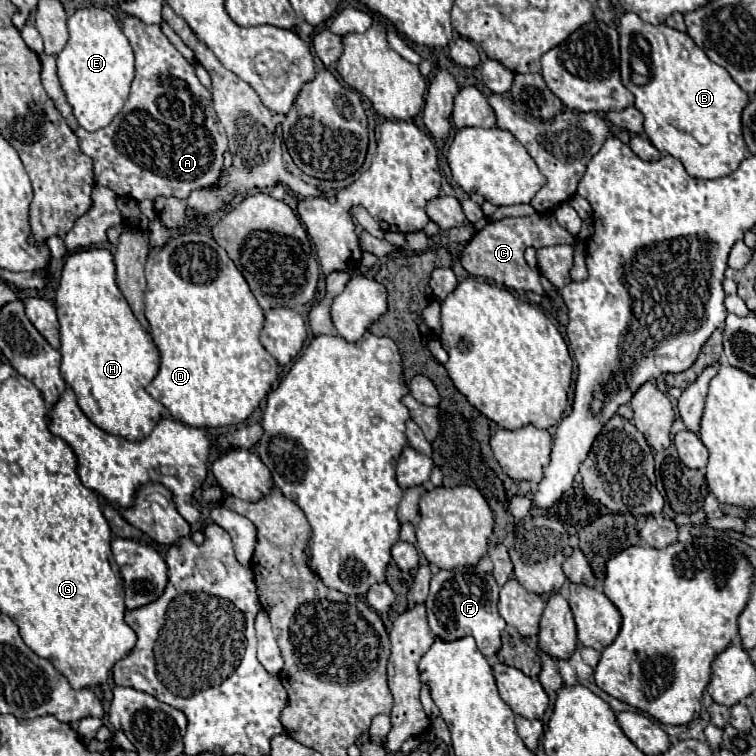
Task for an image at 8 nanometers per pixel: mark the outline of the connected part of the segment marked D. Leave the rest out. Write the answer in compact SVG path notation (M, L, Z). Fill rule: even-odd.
M175 234L161 250L147 258L145 276L145 316L151 324L153 342L161 354L159 374L145 390L159 400L175 420L193 428L223 428L249 420L277 380L277 362L259 342L263 310L251 294L243 274L233 260L229 260L225 248L221 248L211 234Z

